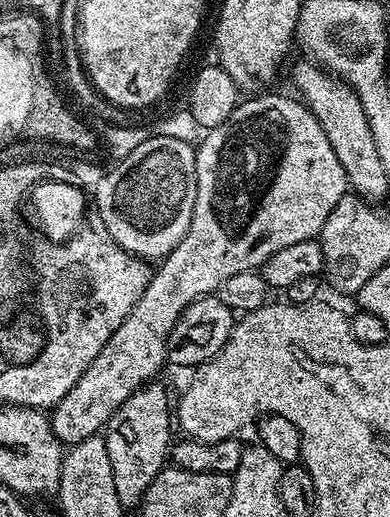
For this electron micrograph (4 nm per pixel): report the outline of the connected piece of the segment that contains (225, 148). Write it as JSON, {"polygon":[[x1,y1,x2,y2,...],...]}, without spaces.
{"polygon":[[276,91,249,96,249,101,241,100,221,125,203,134,204,142,199,142,196,151,196,202,190,227,182,243,163,258,161,269,153,272,146,291,136,298,136,306,128,312,122,327,110,335,94,363,82,371,82,379,78,379,78,383,74,383,74,387,70,387,56,408,51,410,52,430,61,445,71,447,97,436,107,426,114,411,118,411,134,391,149,384,160,368,165,368,168,336,178,315,191,301,215,294,230,275,259,270,266,259,270,259,274,251,282,251,282,247,319,238,330,211,334,211,338,199,349,192,346,171,342,171,334,147,330,147,330,139,326,139,326,131,322,131,308,106,295,96,279,97,272,92]]}

